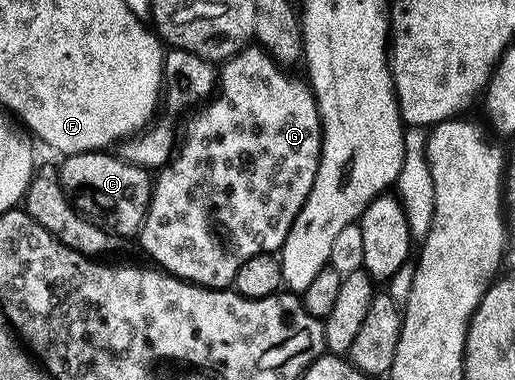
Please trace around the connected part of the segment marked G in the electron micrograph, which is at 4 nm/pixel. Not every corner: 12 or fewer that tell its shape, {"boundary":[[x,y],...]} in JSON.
{"boundary":[[247,46],[152,180],[143,250],[225,289],[316,182],[318,100]]}

